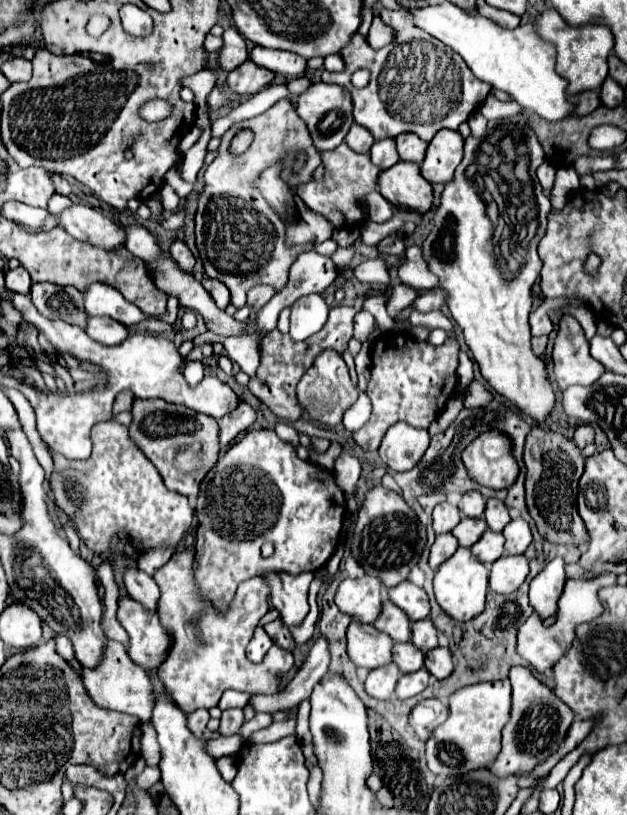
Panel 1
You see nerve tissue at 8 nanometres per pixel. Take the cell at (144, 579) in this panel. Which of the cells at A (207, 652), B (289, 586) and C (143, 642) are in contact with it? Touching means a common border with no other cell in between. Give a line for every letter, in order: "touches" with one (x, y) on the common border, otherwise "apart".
A: touches (159, 592)
B: apart
C: touches (138, 602)

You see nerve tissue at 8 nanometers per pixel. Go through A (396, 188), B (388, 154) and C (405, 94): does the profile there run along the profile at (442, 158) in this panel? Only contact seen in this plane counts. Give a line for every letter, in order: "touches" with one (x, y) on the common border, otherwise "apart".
A: touches (424, 177)
B: apart
C: touches (441, 129)

